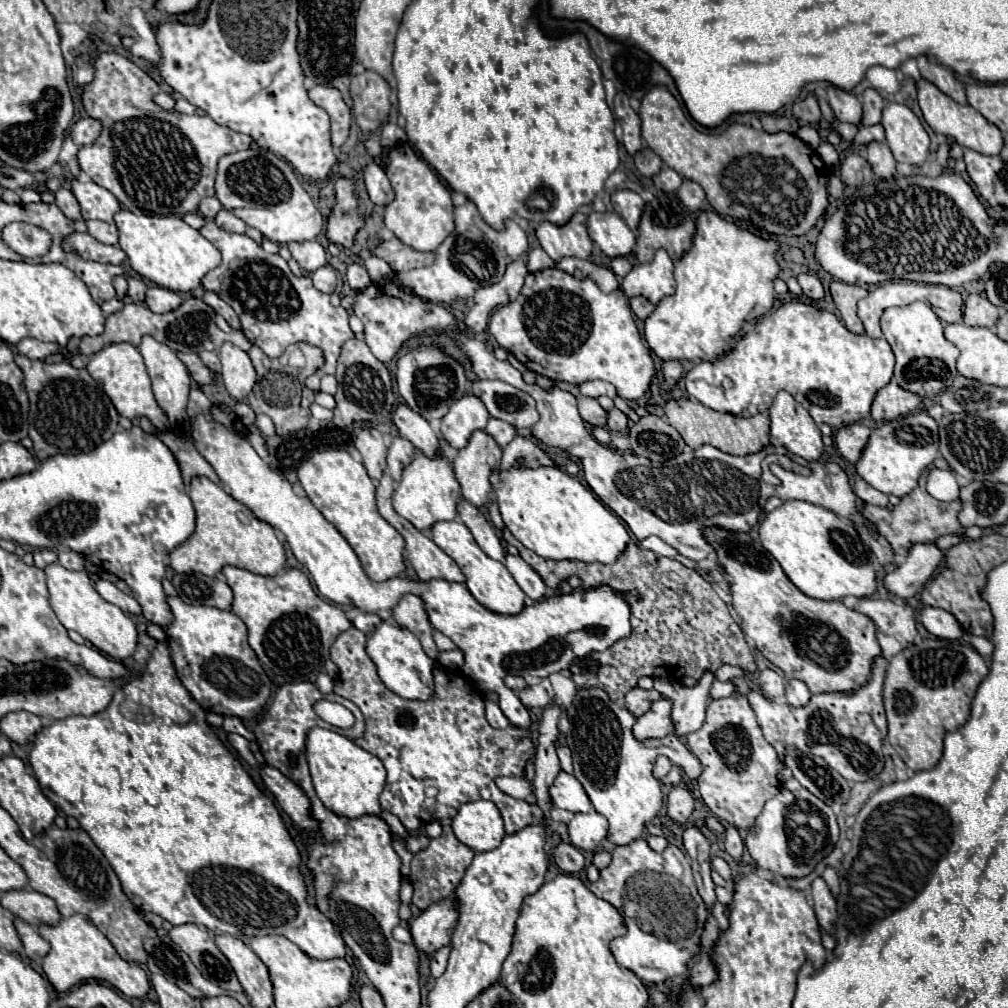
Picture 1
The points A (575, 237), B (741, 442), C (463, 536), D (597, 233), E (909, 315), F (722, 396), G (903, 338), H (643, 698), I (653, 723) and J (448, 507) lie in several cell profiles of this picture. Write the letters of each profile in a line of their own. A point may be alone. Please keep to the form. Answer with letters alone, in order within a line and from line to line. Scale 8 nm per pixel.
A
B
C
D
E G
F
H
I
J

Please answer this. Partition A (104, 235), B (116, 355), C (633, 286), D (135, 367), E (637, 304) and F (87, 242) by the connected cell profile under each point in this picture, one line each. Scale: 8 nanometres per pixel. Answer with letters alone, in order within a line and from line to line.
A
B D
C
E
F

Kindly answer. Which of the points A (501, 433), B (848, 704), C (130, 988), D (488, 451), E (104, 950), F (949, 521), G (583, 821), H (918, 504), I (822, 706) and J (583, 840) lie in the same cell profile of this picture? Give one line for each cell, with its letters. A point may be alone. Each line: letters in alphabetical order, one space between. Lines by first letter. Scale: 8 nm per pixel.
A
B I
C E
D
F H
G J

